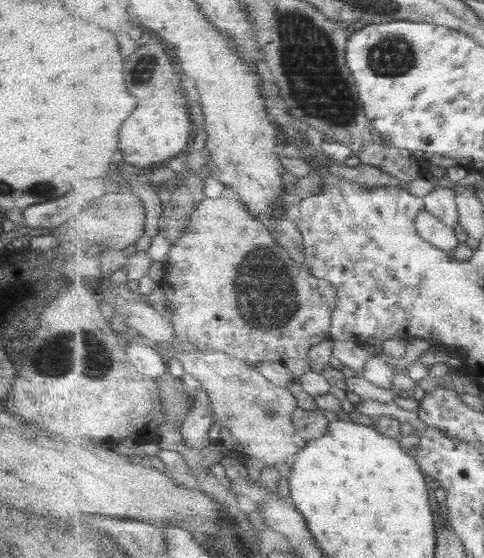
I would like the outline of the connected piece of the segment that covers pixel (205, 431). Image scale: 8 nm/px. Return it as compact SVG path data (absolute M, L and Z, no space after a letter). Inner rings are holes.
M195 387L194 405L181 424L182 436L185 440L184 447L203 450L213 444L209 438L209 430L213 426L212 400L207 390L203 387Z

